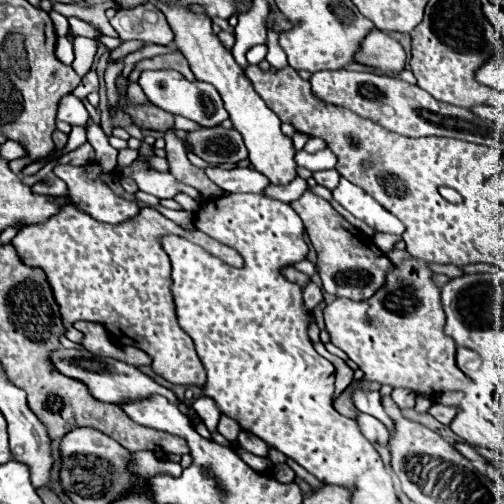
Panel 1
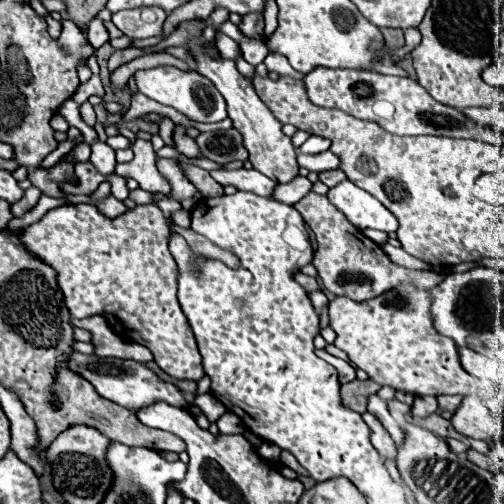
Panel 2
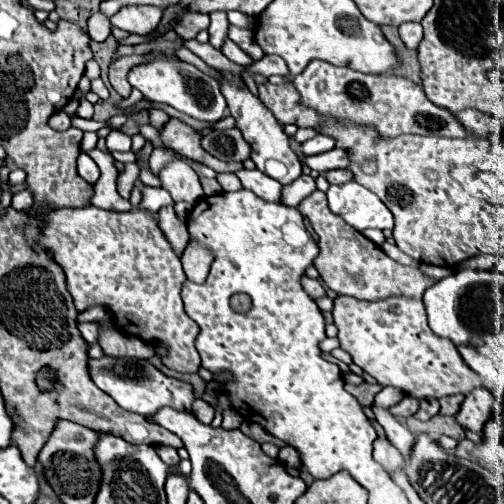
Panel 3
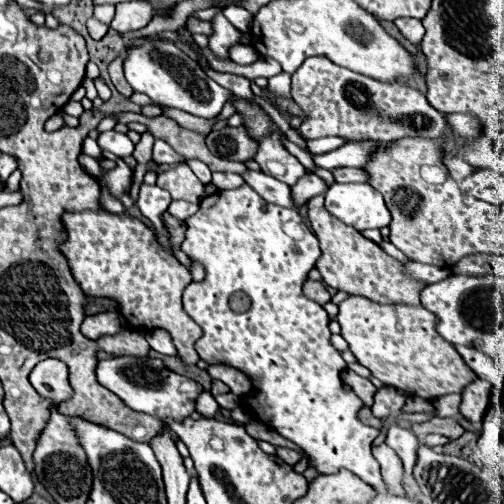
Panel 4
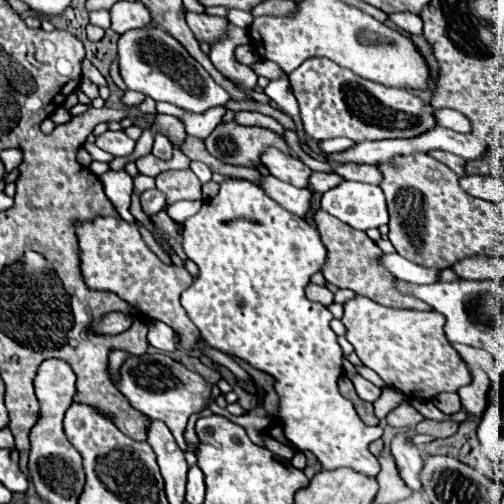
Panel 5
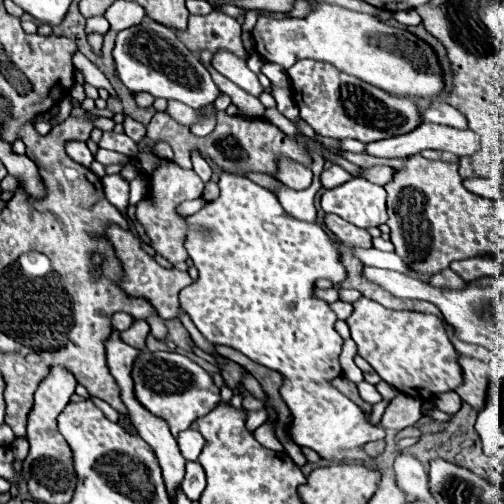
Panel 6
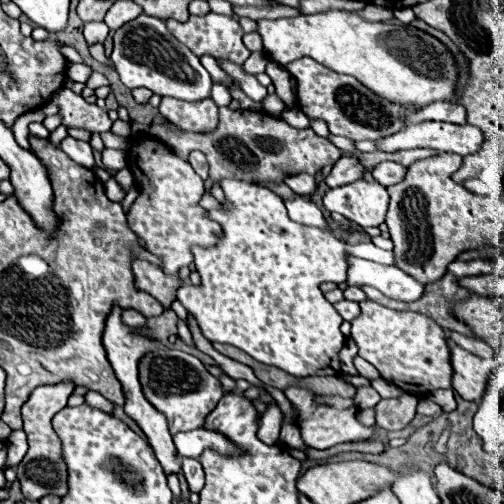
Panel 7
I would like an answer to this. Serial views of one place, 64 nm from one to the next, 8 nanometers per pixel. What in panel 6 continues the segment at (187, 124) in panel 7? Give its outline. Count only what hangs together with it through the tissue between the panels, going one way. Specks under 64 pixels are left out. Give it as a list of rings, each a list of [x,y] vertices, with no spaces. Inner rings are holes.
[[[168,102],[168,110],[166,110],[176,122],[180,122],[180,124],[184,124],[184,126],[190,126],[190,124],[194,124],[198,118],[200,118],[200,114],[204,112],[204,110],[200,110],[200,112],[196,112],[194,108],[188,108],[188,106],[184,106],[184,104],[180,104],[180,102]]]

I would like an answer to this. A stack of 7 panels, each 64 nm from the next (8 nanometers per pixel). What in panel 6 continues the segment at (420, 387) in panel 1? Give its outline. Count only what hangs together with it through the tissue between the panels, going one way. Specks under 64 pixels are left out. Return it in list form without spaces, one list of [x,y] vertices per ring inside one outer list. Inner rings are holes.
[[[368,298],[352,302],[352,308],[346,324],[358,354],[396,390],[420,400],[430,400],[436,394],[456,390],[464,382],[458,352],[452,348],[442,318],[422,312],[388,310]]]

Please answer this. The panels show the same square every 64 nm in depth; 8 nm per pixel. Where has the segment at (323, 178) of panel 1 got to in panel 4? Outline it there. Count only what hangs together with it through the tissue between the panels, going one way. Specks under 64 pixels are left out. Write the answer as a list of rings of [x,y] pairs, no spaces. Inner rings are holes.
[[[336,168],[332,172],[336,182],[364,182],[366,172],[362,168]]]

